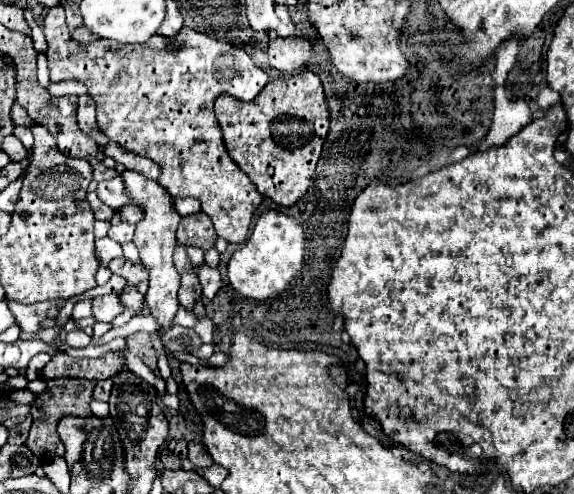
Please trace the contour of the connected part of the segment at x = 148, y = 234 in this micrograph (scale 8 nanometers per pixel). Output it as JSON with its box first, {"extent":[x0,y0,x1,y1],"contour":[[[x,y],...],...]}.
{"extent":[122,170,180,334],"contour":[[[124,170],[122,174],[124,186],[126,186],[126,194],[130,198],[130,202],[138,208],[142,208],[142,220],[136,224],[136,234],[134,234],[134,244],[140,252],[142,264],[148,268],[150,278],[148,278],[148,292],[146,292],[146,300],[150,306],[152,316],[160,322],[160,334],[164,334],[170,326],[172,326],[172,318],[178,310],[178,300],[176,300],[176,292],[180,288],[180,274],[176,272],[174,264],[172,264],[172,254],[176,250],[176,228],[180,224],[180,214],[174,208],[174,198],[156,182],[150,178],[144,178],[140,172],[134,170]]]}

